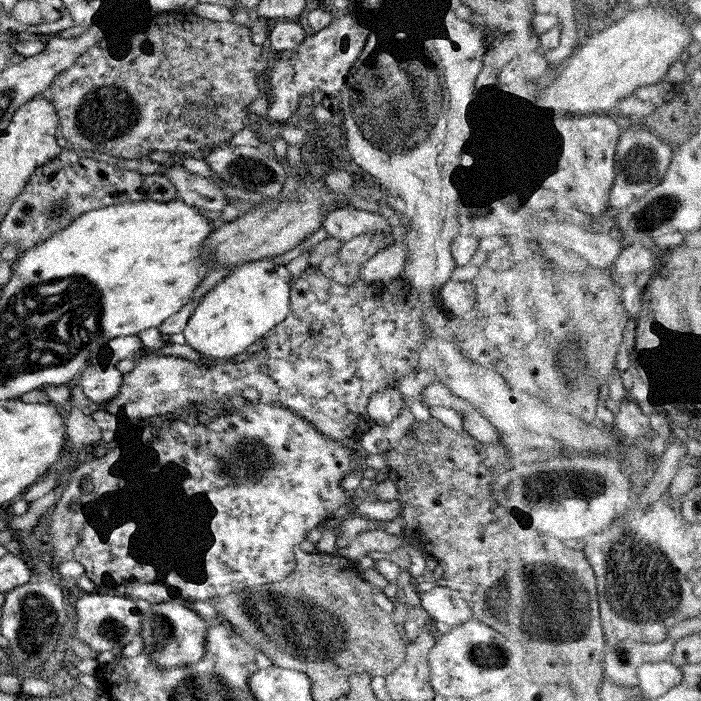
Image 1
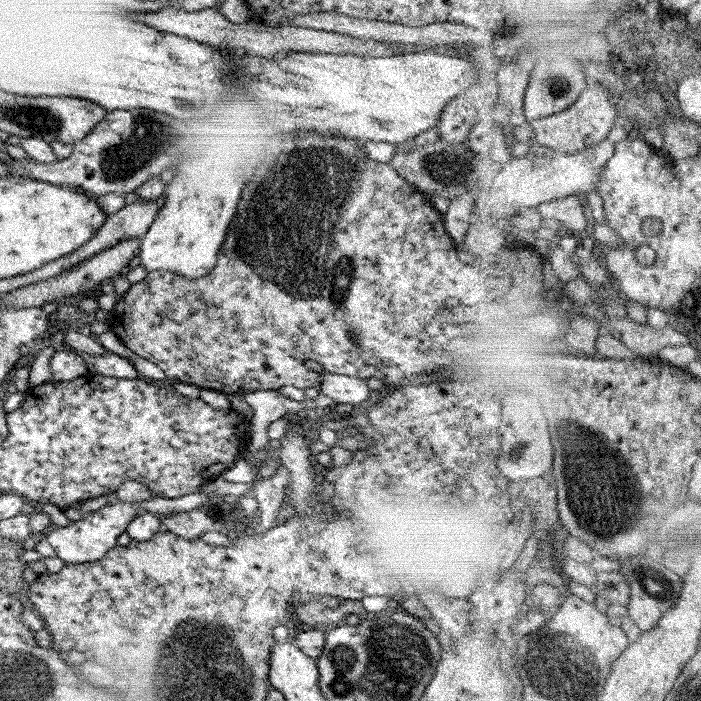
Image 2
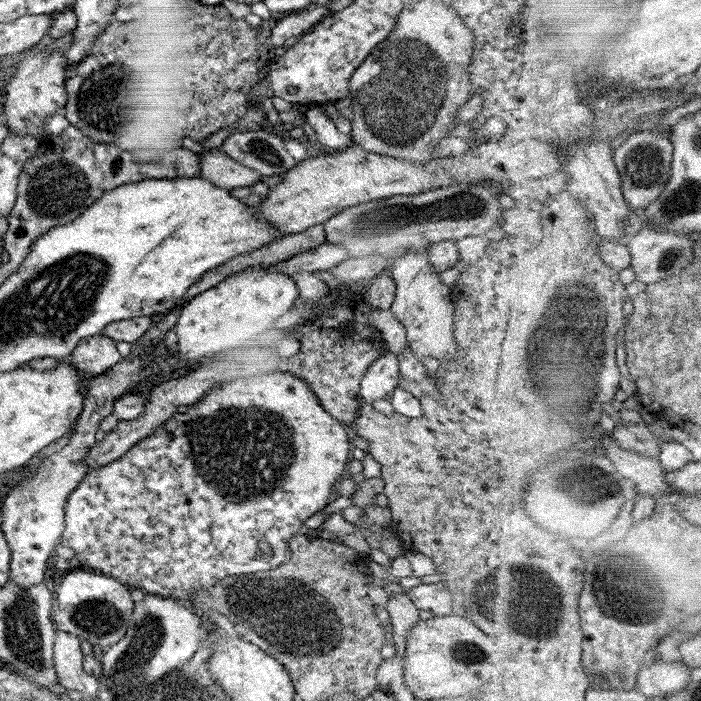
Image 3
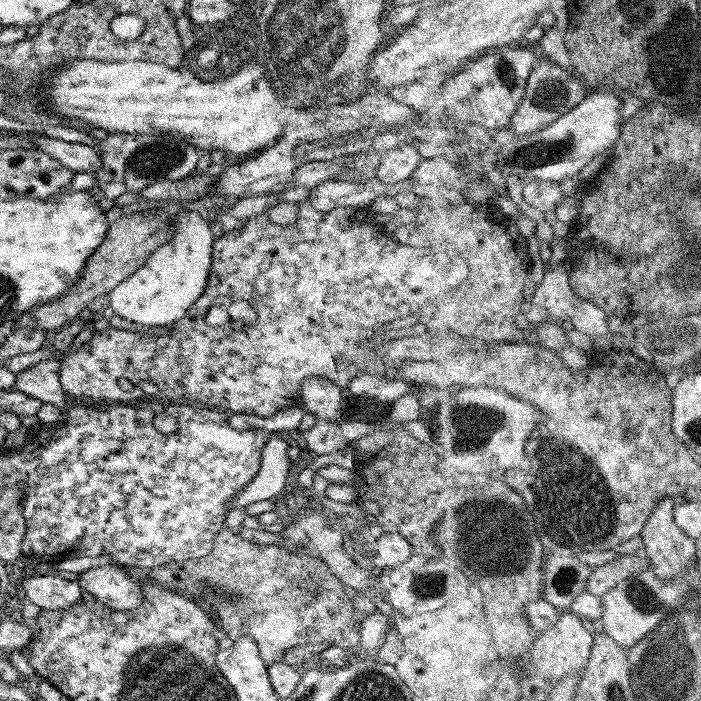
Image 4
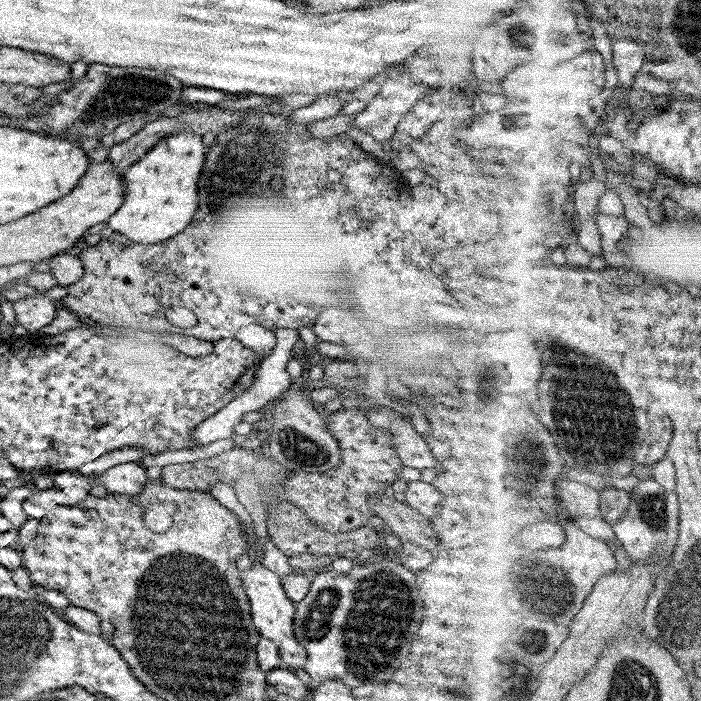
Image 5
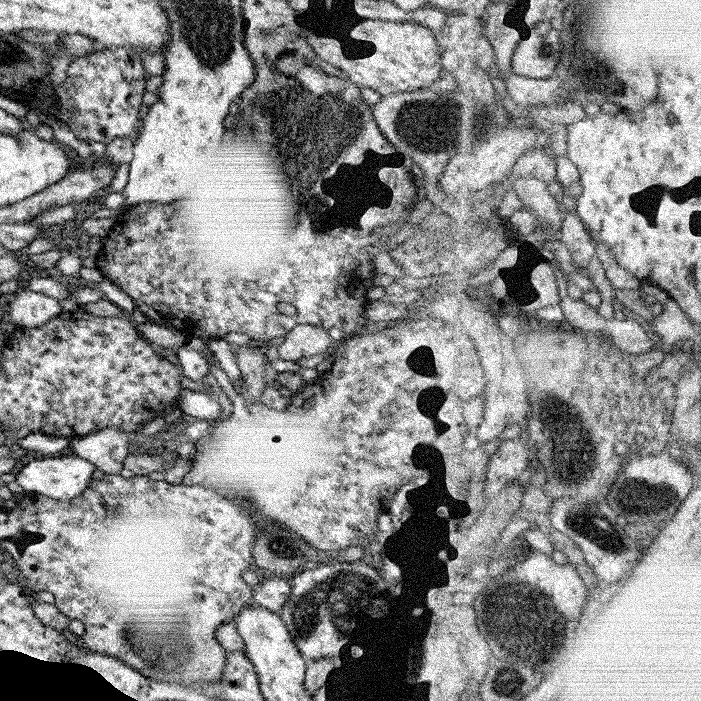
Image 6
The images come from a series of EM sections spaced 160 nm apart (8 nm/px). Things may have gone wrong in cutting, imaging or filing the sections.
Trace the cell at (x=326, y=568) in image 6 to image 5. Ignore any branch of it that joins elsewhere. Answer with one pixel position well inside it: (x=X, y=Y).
(x=358, y=626)

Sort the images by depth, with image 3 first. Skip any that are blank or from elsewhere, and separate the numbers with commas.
3, 1, 4, 5, 2, 6

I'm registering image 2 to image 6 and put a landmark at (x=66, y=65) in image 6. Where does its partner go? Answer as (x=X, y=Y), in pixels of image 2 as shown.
(x=83, y=123)

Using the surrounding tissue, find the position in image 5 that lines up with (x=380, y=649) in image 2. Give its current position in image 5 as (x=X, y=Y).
(x=367, y=587)

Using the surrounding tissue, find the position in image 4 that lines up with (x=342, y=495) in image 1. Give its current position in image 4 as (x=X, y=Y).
(x=280, y=468)

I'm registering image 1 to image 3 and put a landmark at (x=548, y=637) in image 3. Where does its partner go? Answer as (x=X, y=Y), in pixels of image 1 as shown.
(x=563, y=639)

